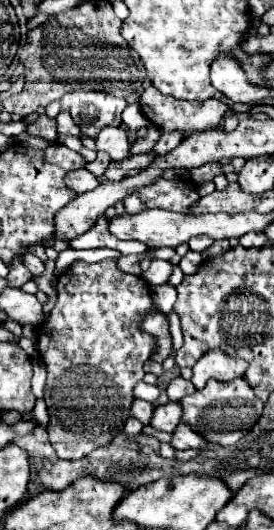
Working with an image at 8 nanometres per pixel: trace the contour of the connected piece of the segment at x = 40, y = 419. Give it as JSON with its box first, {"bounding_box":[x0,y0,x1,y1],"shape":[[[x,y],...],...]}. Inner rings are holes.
{"bounding_box":[23,398,49,425],"shape":[[[43,398],[37,399],[36,404],[33,407],[33,411],[31,411],[31,413],[25,414],[23,419],[29,419],[29,417],[37,419],[37,423],[39,423],[39,425],[48,425],[49,412]]]}

